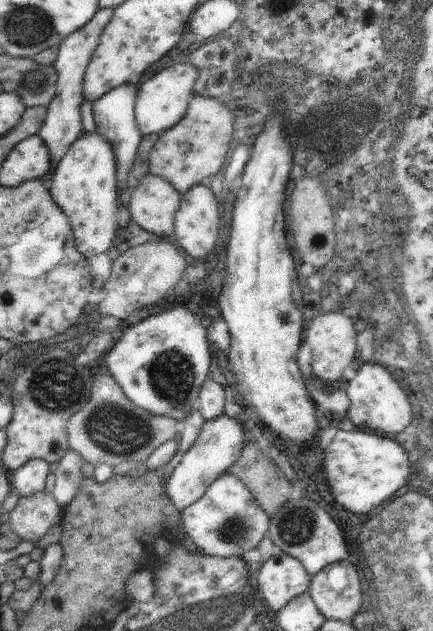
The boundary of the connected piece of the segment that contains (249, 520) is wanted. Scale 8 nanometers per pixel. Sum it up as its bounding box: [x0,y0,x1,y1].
[181,472,271,557]

